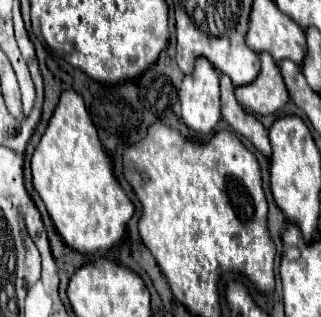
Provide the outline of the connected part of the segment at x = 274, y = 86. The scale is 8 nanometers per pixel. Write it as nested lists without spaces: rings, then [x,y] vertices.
[[[261,52],[259,58],[261,58],[259,76],[251,84],[235,88],[235,96],[251,112],[267,116],[283,108],[285,102],[289,100],[289,94],[281,78],[279,64],[265,52]]]

